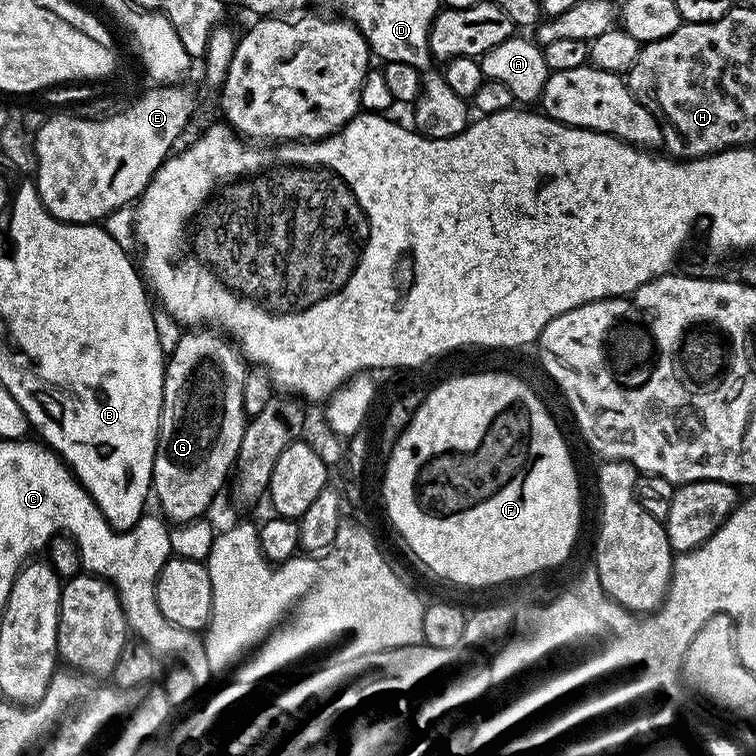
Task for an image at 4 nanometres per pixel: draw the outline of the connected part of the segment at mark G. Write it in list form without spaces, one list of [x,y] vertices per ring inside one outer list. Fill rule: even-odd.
[[[208,326],[185,332],[188,333],[177,342],[173,352],[171,349],[166,360],[162,414],[158,422],[158,442],[152,471],[151,495],[160,503],[159,511],[173,525],[201,519],[207,513],[204,511],[215,502],[216,495],[223,488],[225,491],[236,455],[242,446],[246,423],[242,390],[250,371],[239,347],[227,335]]]

